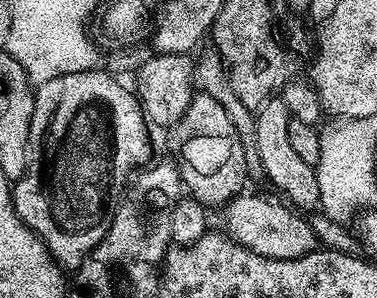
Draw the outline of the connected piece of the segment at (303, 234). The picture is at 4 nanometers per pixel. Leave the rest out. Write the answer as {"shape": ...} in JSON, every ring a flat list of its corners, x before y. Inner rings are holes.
{"shape":[[250,192,240,194,225,207,226,233,238,246,244,246,266,258,300,258,316,249,315,233,310,221,302,213,292,209,290,205,279,202,258,198]]}

